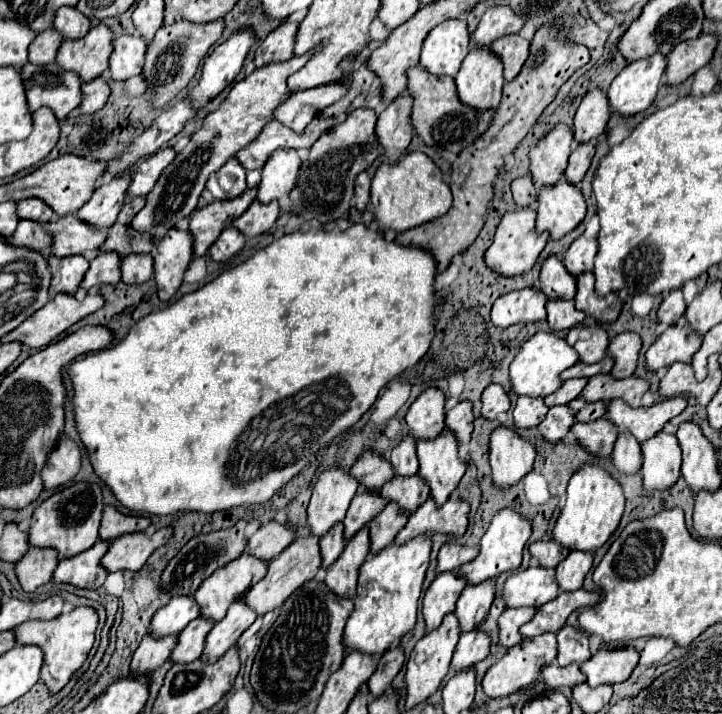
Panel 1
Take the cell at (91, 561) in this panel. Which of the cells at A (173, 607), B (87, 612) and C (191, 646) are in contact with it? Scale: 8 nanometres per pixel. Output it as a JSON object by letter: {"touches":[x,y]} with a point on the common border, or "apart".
{"A":"apart","B":"apart","C":"apart"}

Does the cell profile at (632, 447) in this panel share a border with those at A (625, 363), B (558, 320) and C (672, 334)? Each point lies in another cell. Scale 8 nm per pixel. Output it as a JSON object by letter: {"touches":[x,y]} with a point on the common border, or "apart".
{"A":"apart","B":"apart","C":"apart"}

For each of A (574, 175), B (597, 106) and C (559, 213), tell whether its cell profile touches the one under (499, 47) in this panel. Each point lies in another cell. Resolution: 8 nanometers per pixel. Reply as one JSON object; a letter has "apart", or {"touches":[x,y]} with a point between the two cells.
{"A":"apart","B":"apart","C":"apart"}

